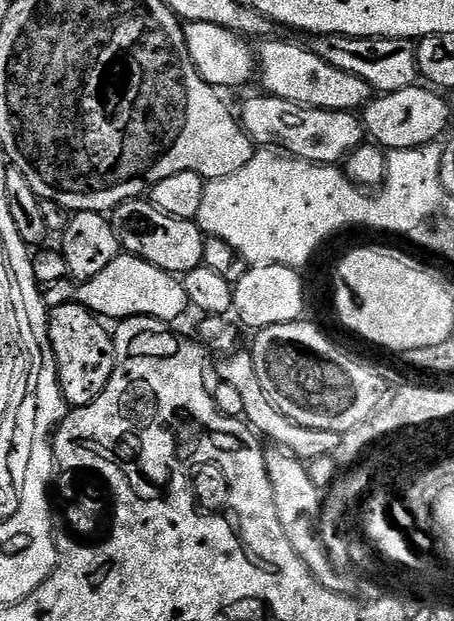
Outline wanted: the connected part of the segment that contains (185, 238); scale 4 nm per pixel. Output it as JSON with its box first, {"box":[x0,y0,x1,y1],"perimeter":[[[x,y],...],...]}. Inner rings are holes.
{"box":[108,197,207,277],"perimeter":[[[146,197],[124,201],[119,207],[113,208],[109,212],[108,218],[118,238],[118,246],[127,256],[148,261],[152,266],[164,269],[175,277],[185,277],[192,269],[203,266],[202,258],[207,236],[202,234],[195,220],[172,217]]]}

